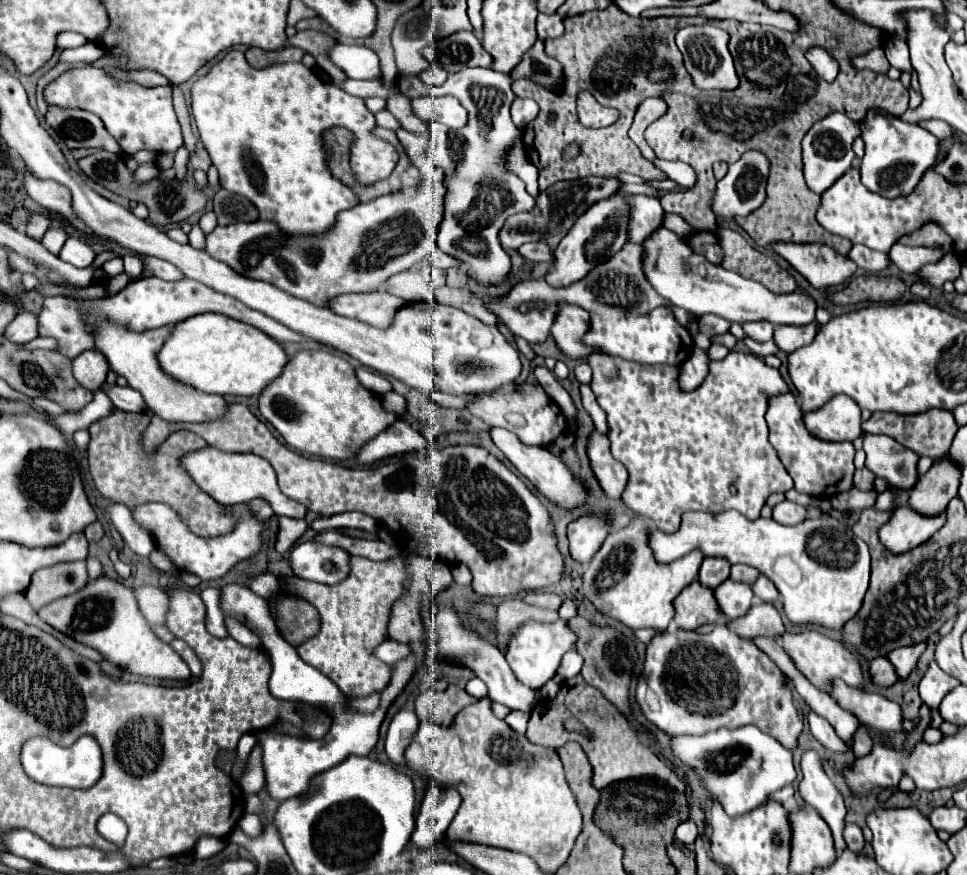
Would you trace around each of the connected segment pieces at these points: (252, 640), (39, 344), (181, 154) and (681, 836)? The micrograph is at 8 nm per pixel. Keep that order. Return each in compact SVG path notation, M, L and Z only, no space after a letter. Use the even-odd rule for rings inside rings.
M226 620L226 628L228 628L228 636L234 638L236 642L240 644L246 644L246 646L260 646L260 640L256 634L252 634L246 626L234 622L234 620Z
M37 337L31 342L25 344L25 349L35 350L35 349L55 349L57 346L56 340L48 337Z
M182 146L182 150L178 150L178 154L174 156L174 170L176 170L176 180L178 178L186 178L186 164L188 164L188 150Z
M686 820L676 828L676 840L688 848L696 842L696 836L698 836L698 830L696 830L696 824L692 820Z

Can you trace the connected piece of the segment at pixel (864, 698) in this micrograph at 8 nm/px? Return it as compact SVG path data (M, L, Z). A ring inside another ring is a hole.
M834 678L828 694L862 726L872 726L886 732L902 732L902 712L896 702L890 702L878 694L870 694L862 688L858 690L856 686L848 686L840 678Z

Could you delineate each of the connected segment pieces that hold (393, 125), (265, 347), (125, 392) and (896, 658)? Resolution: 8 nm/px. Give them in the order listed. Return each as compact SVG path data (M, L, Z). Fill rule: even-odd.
M387 109L380 110L380 112L376 114L376 124L382 126L382 128L394 131L401 127L398 120Z
M222 314L192 316L176 324L156 354L158 364L172 380L206 394L254 396L266 382L282 372L288 356L278 342L254 326L226 318Z
M104 384L102 390L108 394L112 404L120 410L126 410L126 412L144 412L146 410L142 406L142 396L130 386L108 386L108 384Z
M918 644L918 646L906 646L906 648L898 648L898 650L892 650L886 658L892 662L894 670L896 670L896 676L898 680L904 680L916 666L920 654L924 652L926 644Z

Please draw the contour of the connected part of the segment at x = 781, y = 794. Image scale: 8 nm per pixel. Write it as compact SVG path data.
M786 786L786 788L782 788L782 790L778 790L778 792L774 792L772 796L768 796L766 798L766 802L780 802L784 808L788 808L788 810L792 810L792 808L796 808L796 802L794 802L794 788L792 786Z

